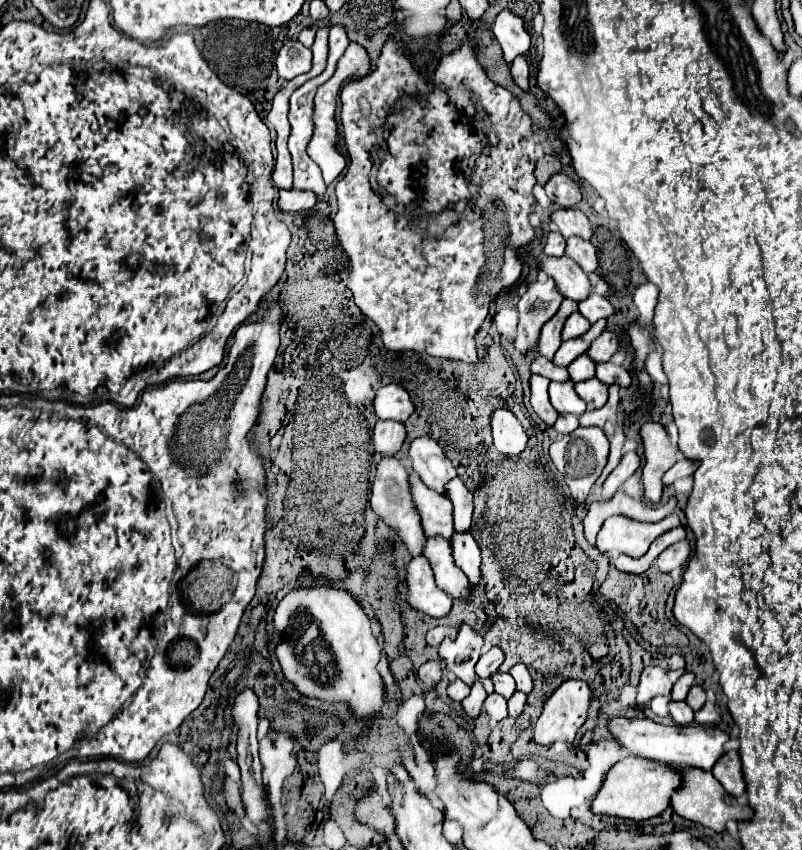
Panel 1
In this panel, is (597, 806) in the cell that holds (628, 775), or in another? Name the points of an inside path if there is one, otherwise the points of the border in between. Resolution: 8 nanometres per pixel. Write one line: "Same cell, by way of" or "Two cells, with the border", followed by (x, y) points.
Same cell, by way of (610, 789)

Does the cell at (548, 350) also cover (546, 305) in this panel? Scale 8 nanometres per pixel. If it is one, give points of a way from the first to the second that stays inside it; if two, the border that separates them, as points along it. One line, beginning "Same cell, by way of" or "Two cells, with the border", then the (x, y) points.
Two cells, with the border (536, 349), (539, 334), (543, 329), (544, 323), (549, 321), (558, 312), (565, 298)

